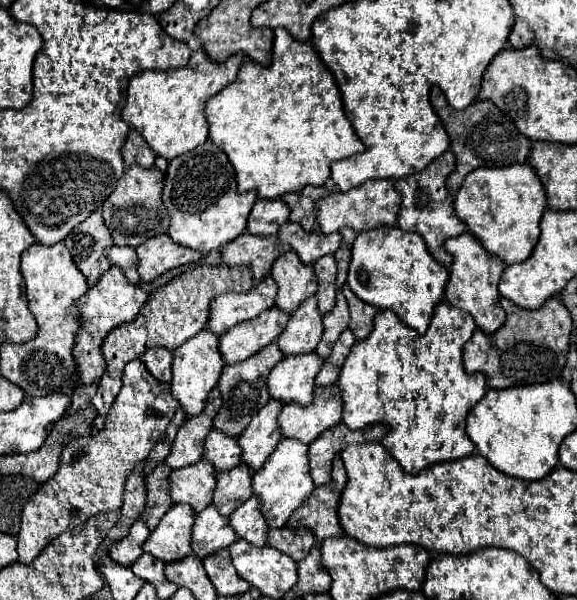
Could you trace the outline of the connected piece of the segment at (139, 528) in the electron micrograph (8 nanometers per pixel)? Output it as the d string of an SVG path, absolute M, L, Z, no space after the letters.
M137 520L129 534L125 538L121 538L119 542L115 542L111 548L109 548L109 556L117 562L117 564L123 564L123 566L131 566L141 554L143 554L143 542L147 540L147 536L151 534L151 530L147 528L147 524L143 520Z

